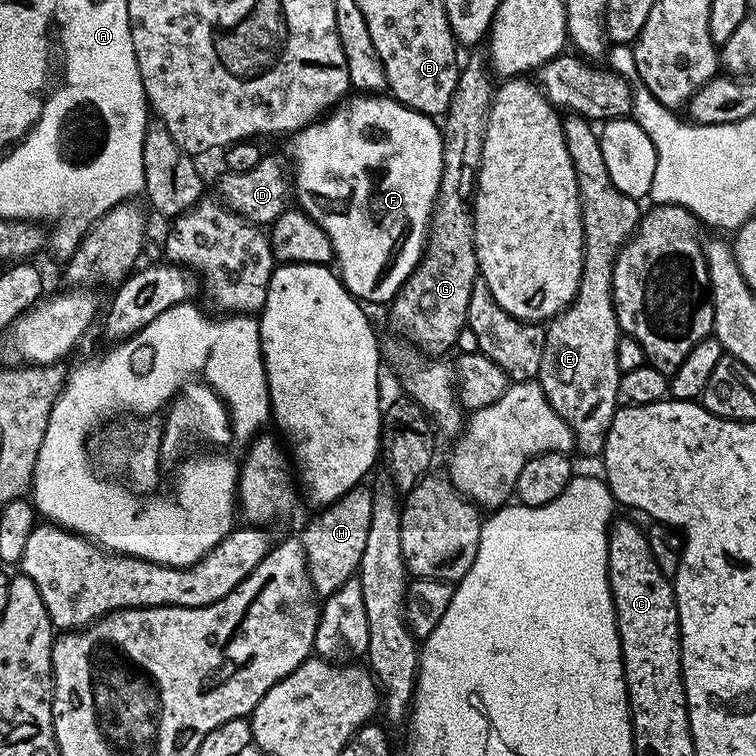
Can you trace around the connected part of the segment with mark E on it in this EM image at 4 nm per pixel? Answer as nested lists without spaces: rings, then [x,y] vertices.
[[[568,114],[563,117],[566,150],[570,154],[570,162],[574,166],[574,174],[580,191],[580,213],[584,219],[584,261],[582,262],[582,278],[578,282],[578,290],[571,304],[547,321],[544,334],[544,353],[540,363],[538,383],[546,394],[550,406],[570,426],[575,451],[584,456],[599,457],[604,450],[604,435],[610,430],[610,422],[618,407],[618,382],[622,365],[620,365],[620,340],[622,333],[616,317],[616,307],[612,301],[612,279],[614,264],[626,241],[632,236],[640,224],[642,208],[635,200],[631,200],[614,182],[610,182],[610,173],[606,170],[606,162],[602,159],[600,136],[593,125],[583,115]]]

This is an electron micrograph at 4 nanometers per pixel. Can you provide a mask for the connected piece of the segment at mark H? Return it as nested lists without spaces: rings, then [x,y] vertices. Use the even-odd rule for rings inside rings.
[[[357,486],[342,494],[342,498],[333,504],[321,507],[317,511],[320,513],[305,526],[304,533],[299,533],[298,539],[308,554],[308,577],[312,580],[317,597],[329,596],[338,590],[338,586],[359,573],[362,550],[366,550],[366,534],[370,534],[370,513],[373,510],[371,487]]]

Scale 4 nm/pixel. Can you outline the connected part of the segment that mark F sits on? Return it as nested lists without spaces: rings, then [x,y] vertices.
[[[352,94],[319,122],[300,129],[291,140],[296,163],[294,200],[300,203],[299,211],[326,230],[334,246],[335,267],[348,292],[365,305],[387,305],[424,254],[444,165],[441,125],[387,95]]]

